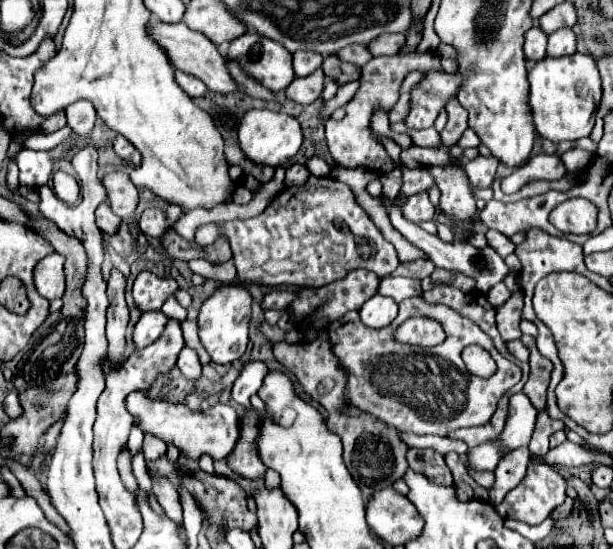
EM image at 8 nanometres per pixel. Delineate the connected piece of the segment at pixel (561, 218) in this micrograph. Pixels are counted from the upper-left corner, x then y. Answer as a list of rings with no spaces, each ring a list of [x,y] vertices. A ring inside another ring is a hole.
[[[574,198],[558,204],[550,214],[550,222],[564,234],[588,234],[596,228],[596,212],[596,206],[588,200]]]

